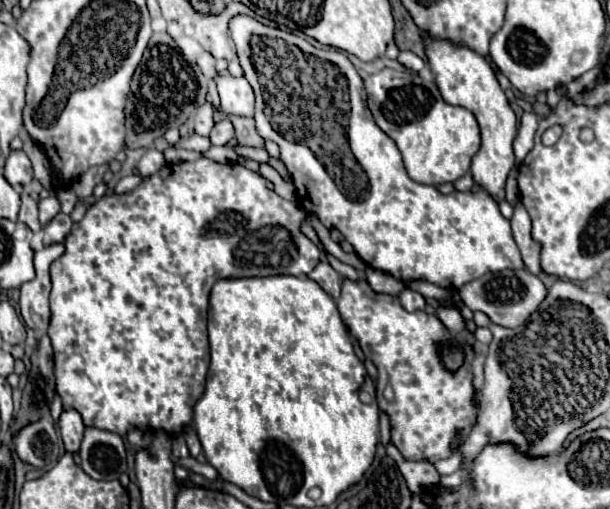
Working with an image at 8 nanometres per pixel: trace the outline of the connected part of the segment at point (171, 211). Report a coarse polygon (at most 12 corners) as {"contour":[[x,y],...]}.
{"contour":[[237,165],[95,201],[51,265],[57,393],[173,437],[221,279],[311,273]]}

